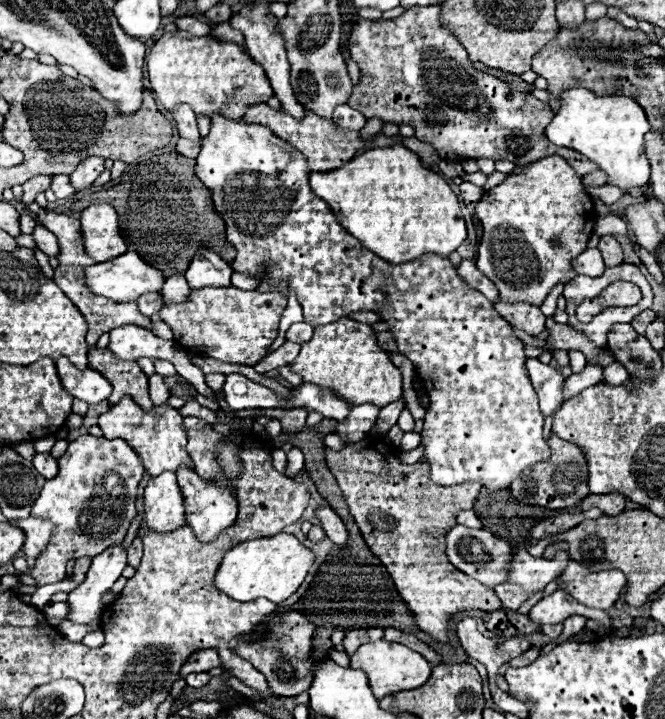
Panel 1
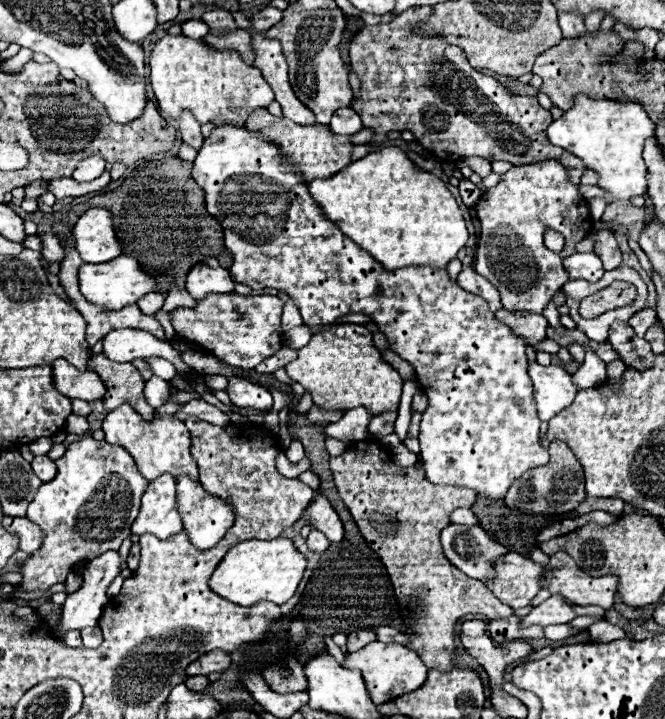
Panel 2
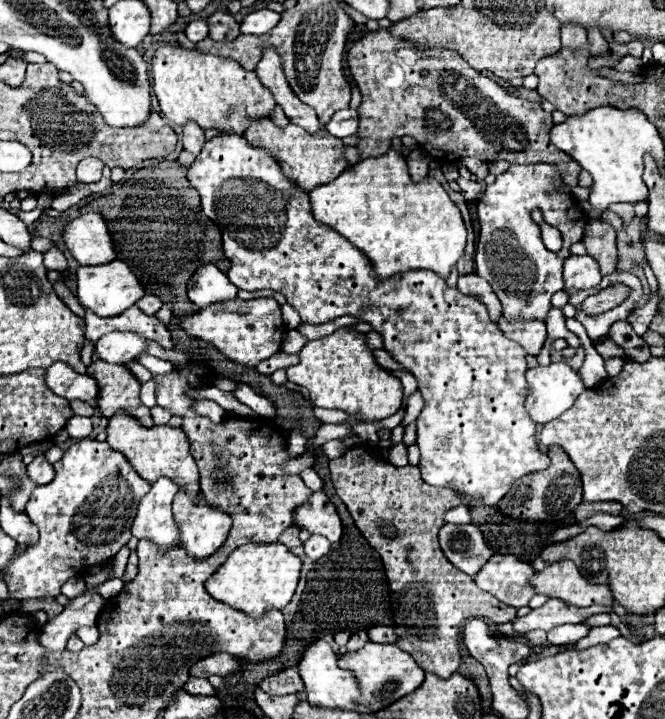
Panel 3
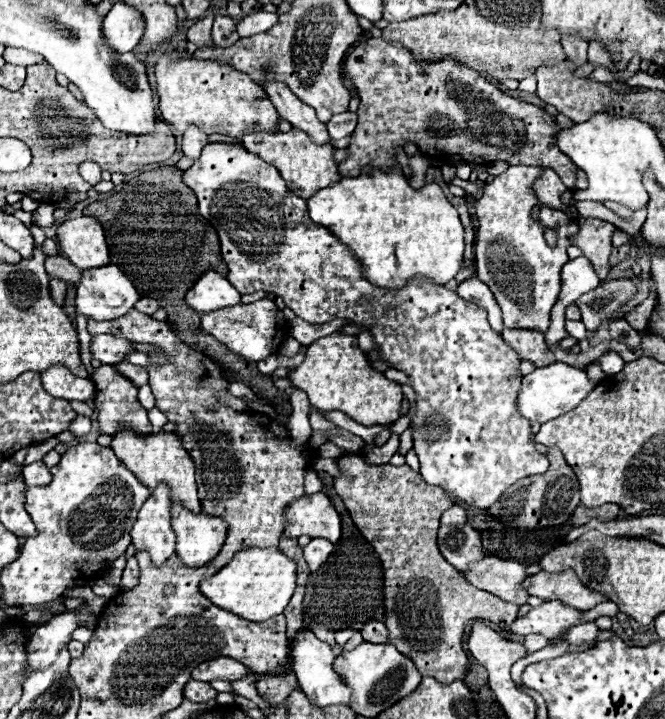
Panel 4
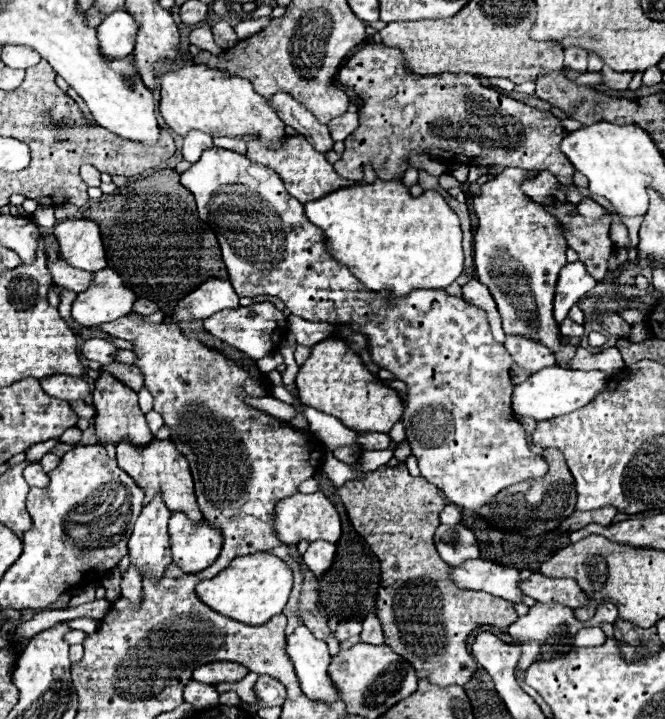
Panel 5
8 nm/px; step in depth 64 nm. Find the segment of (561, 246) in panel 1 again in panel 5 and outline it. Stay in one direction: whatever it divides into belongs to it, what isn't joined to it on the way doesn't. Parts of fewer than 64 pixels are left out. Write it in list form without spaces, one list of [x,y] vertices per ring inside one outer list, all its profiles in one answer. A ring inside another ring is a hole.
[[[506,168],[480,186],[480,196],[472,200],[478,216],[474,268],[478,280],[490,288],[498,304],[504,332],[538,340],[552,352],[558,352],[564,340],[556,336],[558,324],[552,316],[552,302],[558,272],[566,266],[568,244],[554,216],[520,190],[528,174],[524,168]]]

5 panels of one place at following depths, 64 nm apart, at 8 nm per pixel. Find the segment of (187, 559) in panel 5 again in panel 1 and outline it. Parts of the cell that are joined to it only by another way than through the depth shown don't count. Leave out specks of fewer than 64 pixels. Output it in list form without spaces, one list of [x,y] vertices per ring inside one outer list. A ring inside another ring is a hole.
[[[180,466],[176,470],[176,474],[178,474],[178,484],[180,484],[184,500],[186,500],[186,524],[192,526],[192,530],[200,542],[212,542],[224,528],[234,524],[234,520],[236,520],[238,500],[234,496],[234,490],[226,484],[216,484],[216,482],[210,482],[210,480],[198,476],[188,466]]]

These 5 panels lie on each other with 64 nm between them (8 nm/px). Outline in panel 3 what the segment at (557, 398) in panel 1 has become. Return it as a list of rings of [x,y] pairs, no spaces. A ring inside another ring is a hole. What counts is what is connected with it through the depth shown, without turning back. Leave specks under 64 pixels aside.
[[[566,362],[530,368],[526,380],[530,384],[526,402],[530,410],[538,410],[538,414],[530,414],[538,424],[558,418],[562,412],[572,408],[576,398],[586,390],[578,372]]]

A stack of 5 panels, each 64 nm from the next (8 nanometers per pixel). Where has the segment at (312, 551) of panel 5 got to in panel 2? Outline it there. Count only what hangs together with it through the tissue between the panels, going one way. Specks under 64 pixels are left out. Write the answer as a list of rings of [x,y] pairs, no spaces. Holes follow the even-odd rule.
[[[312,530],[310,532],[310,536],[306,538],[306,544],[310,546],[310,550],[318,550],[318,552],[324,552],[328,546],[330,546],[330,540],[322,534],[322,532],[318,532],[318,530]]]

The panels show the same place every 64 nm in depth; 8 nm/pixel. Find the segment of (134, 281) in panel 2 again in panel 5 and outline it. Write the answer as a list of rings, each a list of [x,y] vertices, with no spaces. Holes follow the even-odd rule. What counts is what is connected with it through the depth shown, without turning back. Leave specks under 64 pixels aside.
[[[104,268],[94,274],[90,288],[76,296],[72,304],[72,318],[86,328],[114,322],[130,314],[134,302],[136,294],[132,288],[128,288],[112,268]]]

